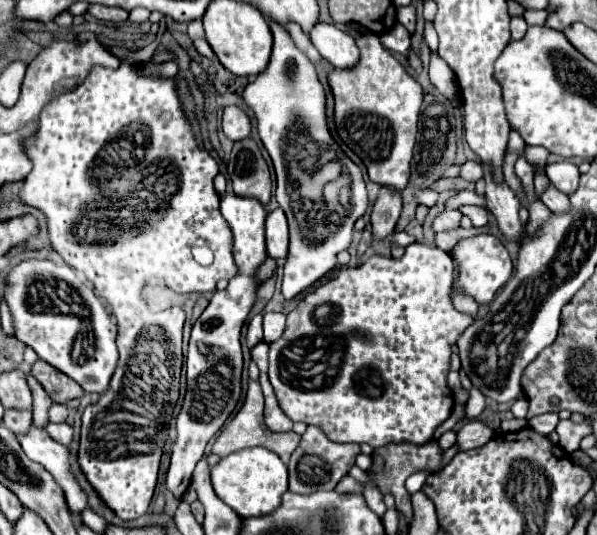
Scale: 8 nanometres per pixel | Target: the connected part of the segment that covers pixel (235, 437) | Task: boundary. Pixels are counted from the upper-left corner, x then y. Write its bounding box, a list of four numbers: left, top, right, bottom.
[213,381,301,463]

